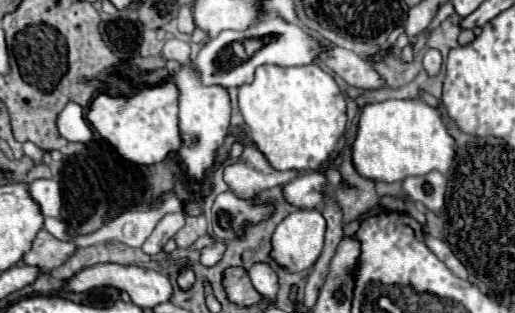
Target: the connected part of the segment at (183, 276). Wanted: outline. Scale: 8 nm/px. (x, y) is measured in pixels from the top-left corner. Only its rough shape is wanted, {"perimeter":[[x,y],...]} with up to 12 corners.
{"perimeter":[[183,268],[177,278],[181,290],[191,290],[195,274]]}

